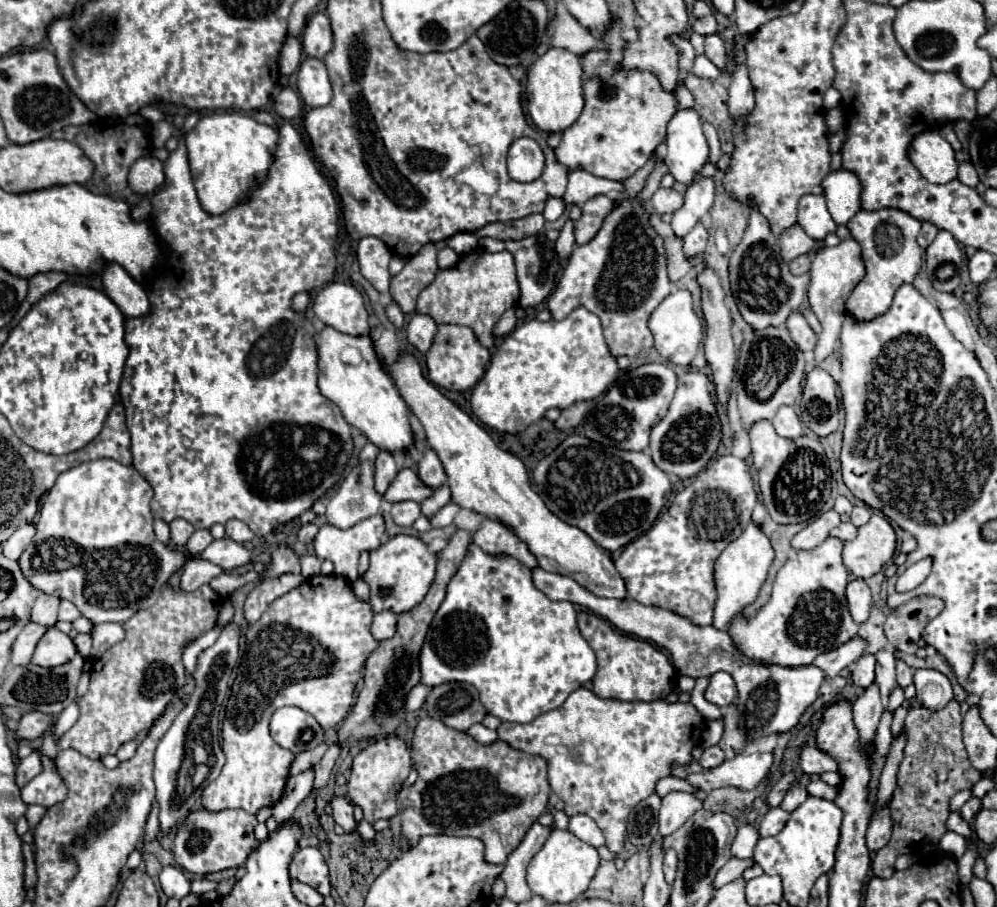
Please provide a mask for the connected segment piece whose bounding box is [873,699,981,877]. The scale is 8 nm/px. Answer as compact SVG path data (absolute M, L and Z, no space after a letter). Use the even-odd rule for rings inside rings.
M955 699L939 711L913 705L905 719L905 731L905 757L899 767L897 789L889 805L893 835L891 841L875 853L873 873L877 877L891 877L897 855L907 851L907 847L939 843L939 839L947 833L945 821L949 817L951 797L961 789L971 789L981 779L981 773L973 769L965 753L965 745L961 739L961 713Z

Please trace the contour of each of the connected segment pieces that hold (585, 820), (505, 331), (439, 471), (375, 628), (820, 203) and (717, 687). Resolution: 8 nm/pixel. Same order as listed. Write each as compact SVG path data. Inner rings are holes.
M577 813L569 819L569 831L573 831L581 841L593 847L601 847L605 843L605 837L601 829L597 827L597 823L589 815L583 815L583 813Z
M507 309L507 311L501 315L501 319L497 321L497 325L493 327L493 335L495 335L495 337L505 337L505 335L509 335L509 333L513 331L515 323L517 323L515 309Z
M431 447L423 453L421 461L417 463L417 471L419 471L421 481L423 481L425 485L433 487L433 489L441 487L441 485L445 483L445 479L447 479L445 469L443 469L443 465L441 465L437 453L435 453Z
M377 613L371 623L371 633L377 641L391 639L397 631L397 615L393 613Z
M805 195L799 201L797 223L809 233L809 237L823 241L829 233L837 231L833 217L827 211L827 203L823 195Z
M717 671L709 677L709 685L705 689L705 699L717 707L727 707L737 699L735 681L729 673Z

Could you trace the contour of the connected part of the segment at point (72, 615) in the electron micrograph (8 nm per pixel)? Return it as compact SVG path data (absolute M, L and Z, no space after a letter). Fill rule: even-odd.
M69 601L59 603L59 621L75 621L81 613L77 613L77 607Z

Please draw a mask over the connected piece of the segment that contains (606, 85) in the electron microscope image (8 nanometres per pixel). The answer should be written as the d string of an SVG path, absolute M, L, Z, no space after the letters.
M591 49L579 57L583 65L585 109L563 133L555 157L567 171L583 169L597 177L623 181L641 169L665 141L665 127L679 107L677 97L665 91L651 71L625 69L609 63L607 49Z

